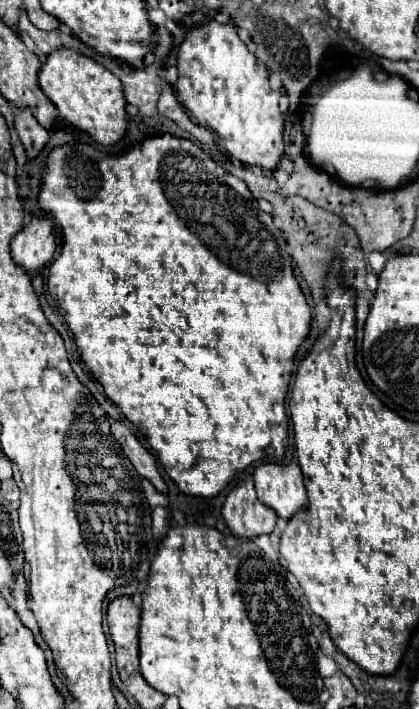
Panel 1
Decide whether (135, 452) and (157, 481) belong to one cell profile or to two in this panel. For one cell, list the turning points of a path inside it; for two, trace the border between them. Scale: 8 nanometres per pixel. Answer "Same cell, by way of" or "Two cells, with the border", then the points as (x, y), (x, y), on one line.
Same cell, by way of (143, 471)

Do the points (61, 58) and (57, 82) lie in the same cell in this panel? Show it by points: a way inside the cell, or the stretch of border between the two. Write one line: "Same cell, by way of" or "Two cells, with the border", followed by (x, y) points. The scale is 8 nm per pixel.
Same cell, by way of (56, 81)

